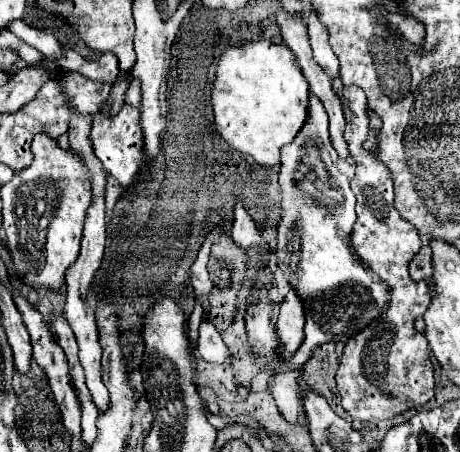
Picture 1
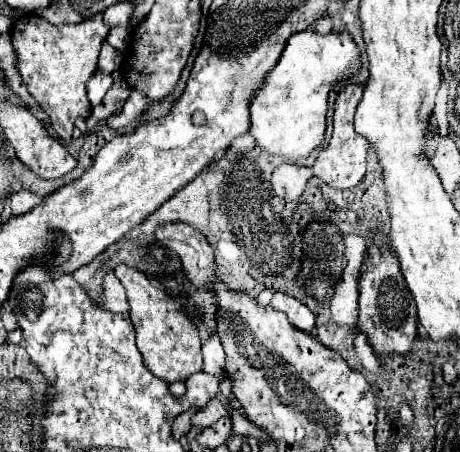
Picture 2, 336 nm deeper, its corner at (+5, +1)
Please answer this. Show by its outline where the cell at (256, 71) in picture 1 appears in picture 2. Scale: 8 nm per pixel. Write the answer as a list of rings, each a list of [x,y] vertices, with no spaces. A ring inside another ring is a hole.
[[[301,31],[289,37],[285,51],[275,65],[275,69],[269,73],[265,87],[255,95],[251,103],[251,133],[259,147],[267,149],[271,155],[279,155],[285,159],[301,159],[311,155],[323,139],[327,129],[327,99],[333,89],[333,85],[351,81],[361,71],[361,53],[355,45],[353,37],[349,33],[317,33],[317,31]]]

